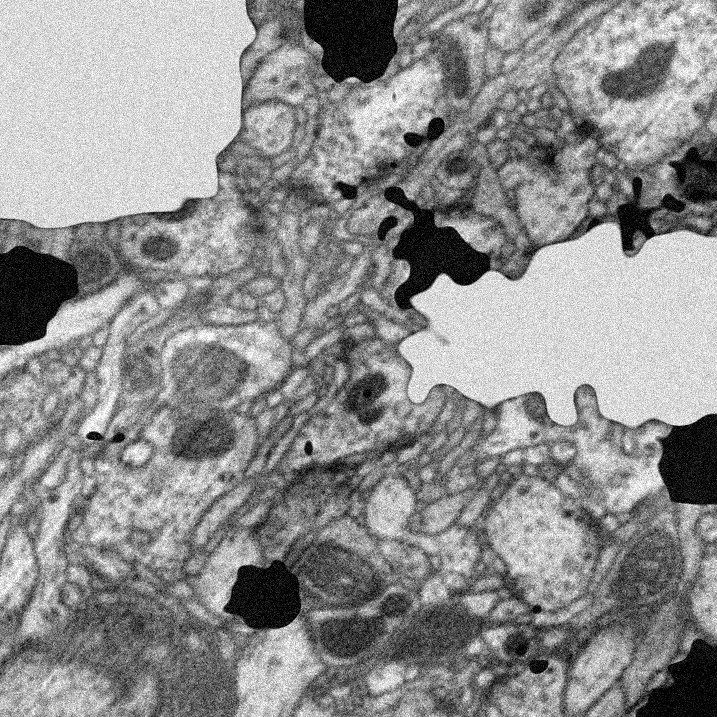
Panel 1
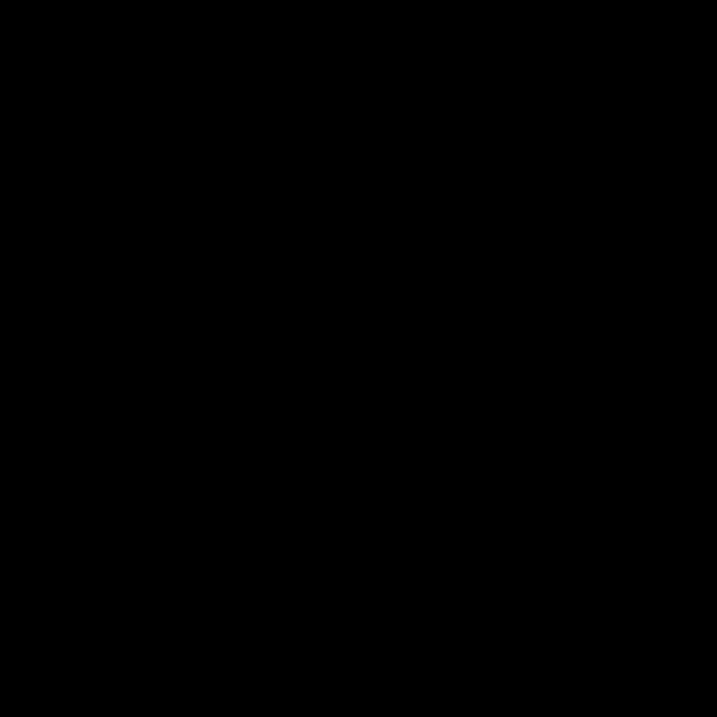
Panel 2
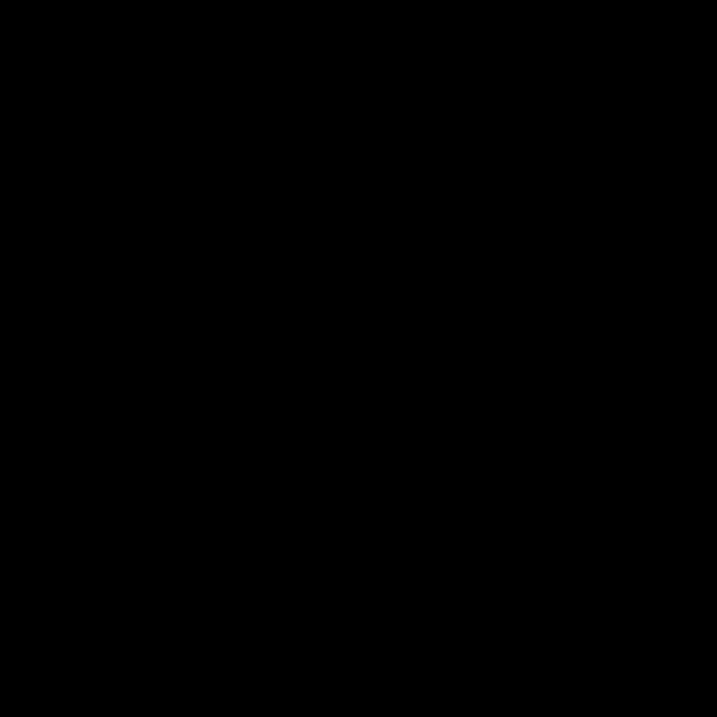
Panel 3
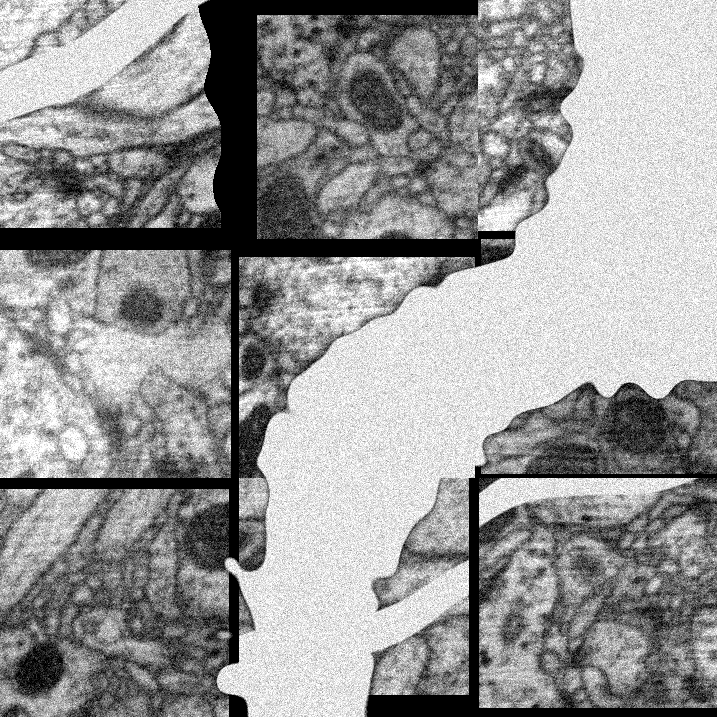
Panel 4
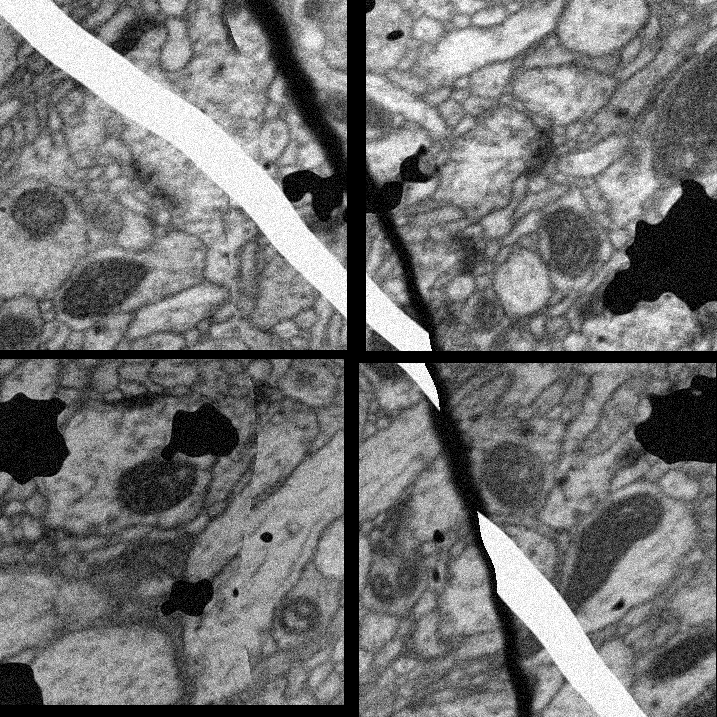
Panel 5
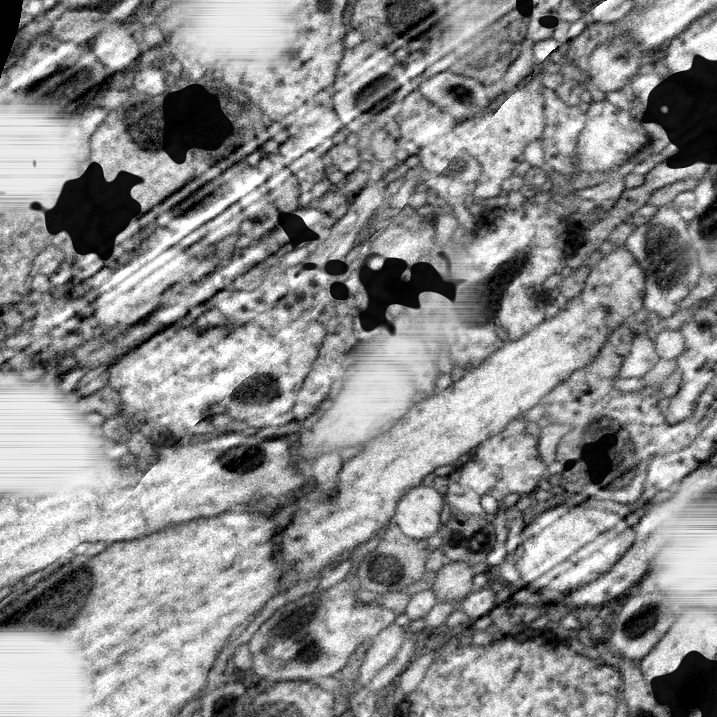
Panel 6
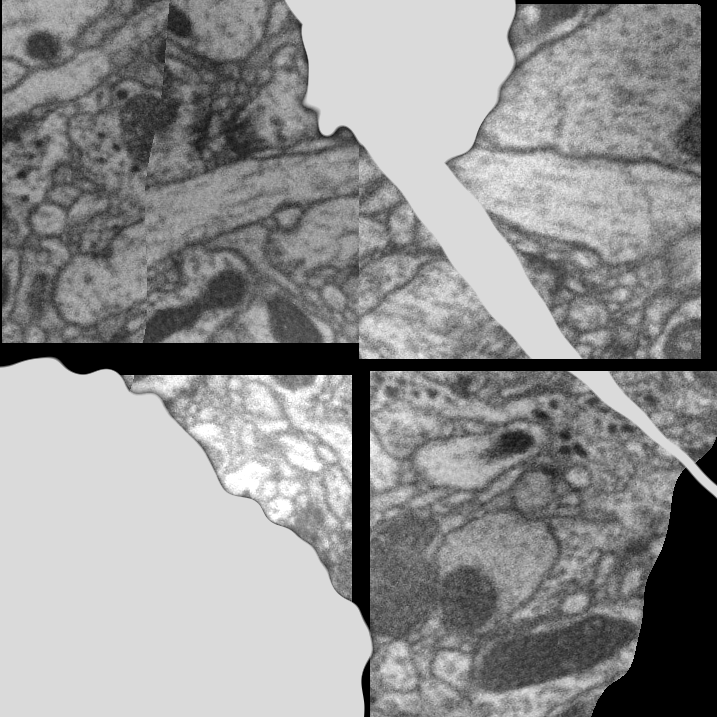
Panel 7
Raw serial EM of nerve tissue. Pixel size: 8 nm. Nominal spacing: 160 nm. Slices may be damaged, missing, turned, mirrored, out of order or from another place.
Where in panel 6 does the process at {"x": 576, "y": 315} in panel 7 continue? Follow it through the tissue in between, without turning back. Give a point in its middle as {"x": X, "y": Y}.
{"x": 105, "y": 402}

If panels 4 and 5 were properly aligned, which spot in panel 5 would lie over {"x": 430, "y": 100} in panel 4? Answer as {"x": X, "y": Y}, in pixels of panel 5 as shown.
{"x": 518, "y": 223}

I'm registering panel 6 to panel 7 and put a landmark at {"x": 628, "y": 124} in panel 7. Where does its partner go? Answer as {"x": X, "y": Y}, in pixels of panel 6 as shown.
{"x": 165, "y": 565}

